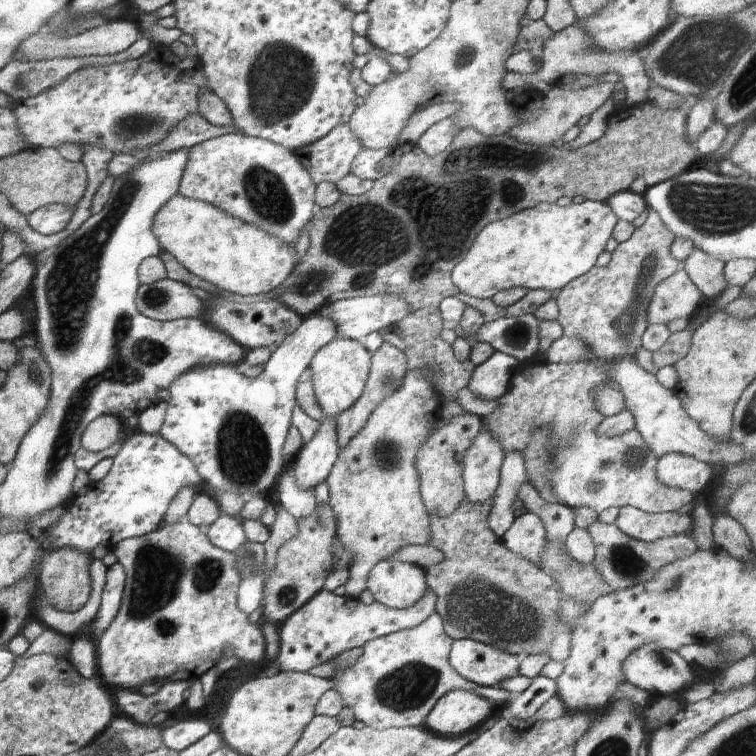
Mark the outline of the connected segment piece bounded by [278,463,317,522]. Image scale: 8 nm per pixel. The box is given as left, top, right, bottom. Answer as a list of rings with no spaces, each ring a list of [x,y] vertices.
[[[291,463],[280,476],[279,482],[278,500],[297,522],[314,512],[317,507],[314,490],[306,491],[297,484]]]

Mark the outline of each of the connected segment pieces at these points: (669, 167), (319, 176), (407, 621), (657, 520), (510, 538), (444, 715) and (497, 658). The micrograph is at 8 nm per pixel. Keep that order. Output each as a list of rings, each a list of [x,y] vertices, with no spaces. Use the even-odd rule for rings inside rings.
[[[646,102],[623,106],[622,112],[619,107],[610,116],[603,136],[571,150],[562,147],[563,143],[523,143],[508,133],[487,137],[472,127],[464,127],[448,148],[434,156],[428,156],[416,143],[396,144],[392,152],[393,170],[376,179],[368,192],[361,195],[341,194],[332,206],[315,210],[309,230],[310,246],[293,268],[294,272],[275,288],[275,299],[303,318],[319,312],[328,303],[348,297],[387,294],[403,298],[411,307],[411,313],[379,333],[394,332],[404,340],[408,371],[433,369],[433,373],[427,376],[428,380],[449,400],[442,408],[442,416],[446,420],[457,417],[465,411],[456,402],[456,395],[468,386],[476,367],[470,359],[459,361],[452,347],[441,337],[445,326],[439,304],[445,298],[456,297],[460,293],[452,282],[451,272],[470,250],[476,235],[487,224],[534,208],[540,203],[554,204],[562,196],[574,198],[582,195],[588,201],[607,202],[613,194],[627,191],[636,178],[642,178],[650,188],[678,176],[696,162],[695,148],[685,136],[687,113],[682,108],[659,109]]]
[[[343,123],[336,125],[325,137],[293,153],[315,185],[324,181],[336,184],[351,172],[353,158],[362,149],[349,124]]]
[[[323,588],[280,625],[276,663],[282,671],[307,673],[312,667],[332,660],[347,650],[363,647],[369,640],[422,624],[435,611],[436,601],[435,592],[428,589],[416,604],[405,609],[393,609],[376,601],[365,605],[357,598],[339,597]]]
[[[626,505],[619,508],[615,523],[626,536],[649,543],[674,535],[692,535],[694,522],[688,513],[647,513]]]
[[[528,510],[514,519],[512,526],[500,537],[508,550],[523,556],[540,567],[547,540],[541,520]]]
[[[455,690],[436,702],[423,726],[442,737],[457,737],[478,728],[494,711],[492,703],[480,695]]]
[[[458,639],[452,643],[448,662],[466,680],[498,688],[502,680],[518,675],[519,664],[526,657],[526,653],[510,654],[472,639]]]

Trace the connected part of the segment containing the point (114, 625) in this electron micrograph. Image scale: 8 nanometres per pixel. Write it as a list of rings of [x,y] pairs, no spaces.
[[[187,515],[182,516],[178,522],[172,524],[164,522],[156,530],[144,536],[121,540],[110,551],[117,558],[117,562],[124,567],[125,589],[117,615],[110,623],[110,626],[101,634],[96,644],[96,675],[101,679],[100,684],[108,688],[111,693],[118,690],[136,690],[137,687],[148,681],[159,681],[162,683],[166,681],[199,680],[202,674],[218,664],[220,657],[228,648],[232,648],[232,652],[239,660],[260,662],[262,658],[265,658],[266,642],[259,624],[250,623],[248,615],[242,612],[237,605],[237,592],[242,581],[237,571],[237,559],[234,558],[231,552],[214,546],[214,543],[204,534],[203,529],[194,526]]]

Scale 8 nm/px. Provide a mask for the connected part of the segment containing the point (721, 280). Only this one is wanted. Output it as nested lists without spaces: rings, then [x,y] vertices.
[[[694,249],[683,262],[690,280],[706,298],[718,298],[728,286],[725,279],[724,262],[704,251]]]

